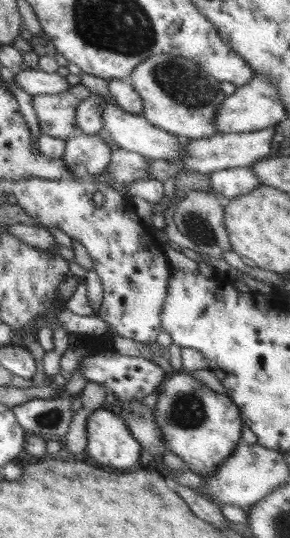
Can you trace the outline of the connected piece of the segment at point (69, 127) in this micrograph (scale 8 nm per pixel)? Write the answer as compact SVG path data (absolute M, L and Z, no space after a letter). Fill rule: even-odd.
M69 90L60 94L33 95L32 107L36 111L41 134L64 141L78 135L74 120L80 102Z

